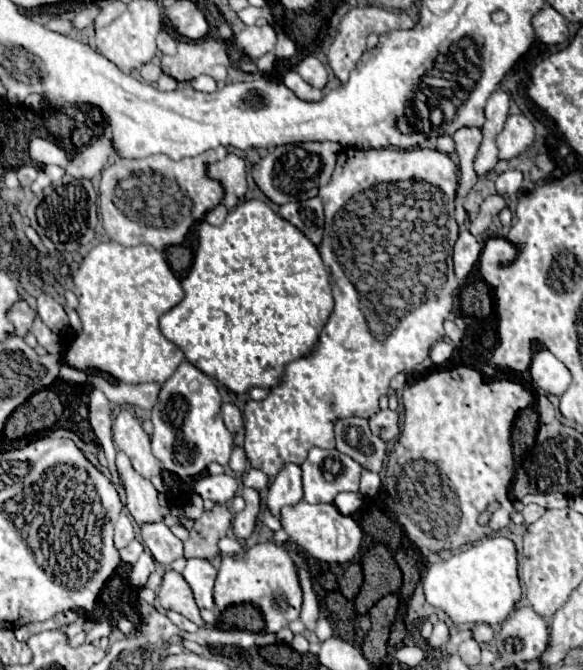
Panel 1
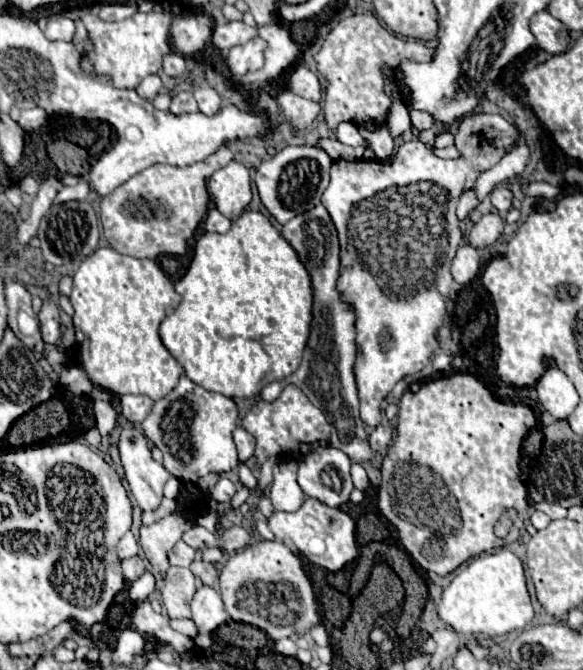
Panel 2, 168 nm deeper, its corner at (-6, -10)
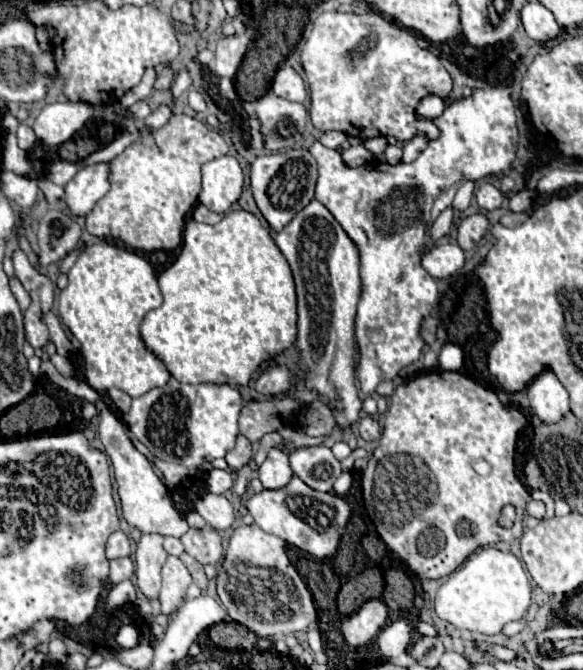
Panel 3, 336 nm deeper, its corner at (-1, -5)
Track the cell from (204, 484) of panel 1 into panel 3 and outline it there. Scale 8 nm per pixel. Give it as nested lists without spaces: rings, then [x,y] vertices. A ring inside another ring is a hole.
[[[214,468],[214,470],[210,470],[210,472],[208,472],[206,484],[208,484],[210,492],[214,492],[214,494],[224,494],[226,490],[230,490],[230,488],[232,488],[234,478],[232,478],[226,470],[216,470],[216,468]]]

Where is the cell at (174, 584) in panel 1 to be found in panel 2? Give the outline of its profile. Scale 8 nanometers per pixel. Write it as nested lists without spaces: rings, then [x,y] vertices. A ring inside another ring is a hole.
[[[171,567],[161,589],[161,601],[171,619],[191,615],[191,599],[195,595],[195,575],[183,567]]]

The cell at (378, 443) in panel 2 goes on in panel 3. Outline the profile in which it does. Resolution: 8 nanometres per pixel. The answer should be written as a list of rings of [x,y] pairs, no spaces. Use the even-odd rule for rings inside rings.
[[[364,416],[358,422],[358,432],[364,442],[376,442],[380,440],[380,424],[372,416]]]

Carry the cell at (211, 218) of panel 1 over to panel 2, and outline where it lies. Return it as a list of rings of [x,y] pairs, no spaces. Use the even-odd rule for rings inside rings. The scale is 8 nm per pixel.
[[[215,207],[209,209],[207,217],[205,217],[205,231],[215,231],[215,233],[227,233],[231,227],[231,221],[221,215]]]

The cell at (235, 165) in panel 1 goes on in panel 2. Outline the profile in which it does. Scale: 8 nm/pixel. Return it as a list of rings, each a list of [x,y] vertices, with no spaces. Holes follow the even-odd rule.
[[[237,161],[215,171],[207,183],[213,205],[235,221],[251,201],[251,177],[249,169]]]

